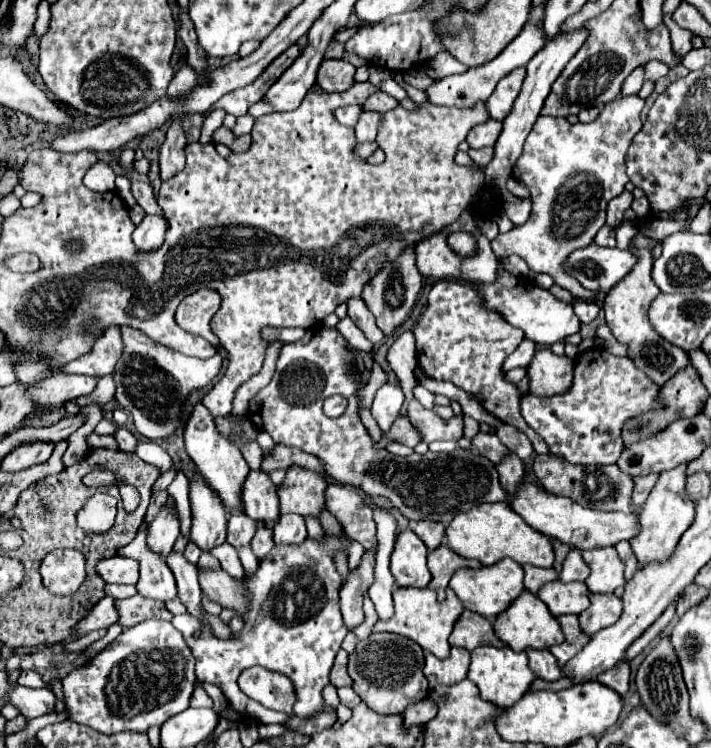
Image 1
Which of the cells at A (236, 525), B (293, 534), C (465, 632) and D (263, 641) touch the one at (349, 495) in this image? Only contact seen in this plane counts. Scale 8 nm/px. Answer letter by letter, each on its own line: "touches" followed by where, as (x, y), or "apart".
A: apart
B: apart
C: apart
D: touches (347, 533)

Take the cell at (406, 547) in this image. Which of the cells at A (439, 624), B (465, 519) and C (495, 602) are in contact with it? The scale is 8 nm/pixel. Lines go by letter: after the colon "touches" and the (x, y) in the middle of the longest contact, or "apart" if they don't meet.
A: touches (412, 587)
B: apart
C: apart

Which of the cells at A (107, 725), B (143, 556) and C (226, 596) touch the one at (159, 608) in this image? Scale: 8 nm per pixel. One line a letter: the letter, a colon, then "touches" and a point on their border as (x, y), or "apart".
A: touches (146, 620)
B: touches (151, 597)
C: apart

